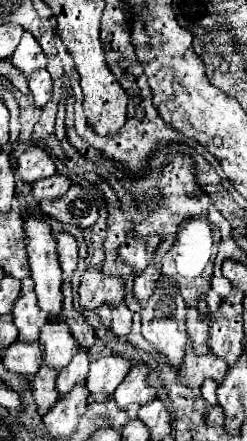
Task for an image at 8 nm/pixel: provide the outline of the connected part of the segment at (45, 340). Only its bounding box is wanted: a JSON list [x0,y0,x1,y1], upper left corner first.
[40,313,76,371]

